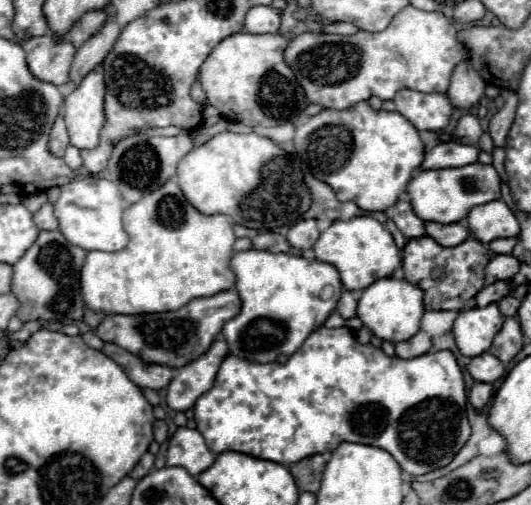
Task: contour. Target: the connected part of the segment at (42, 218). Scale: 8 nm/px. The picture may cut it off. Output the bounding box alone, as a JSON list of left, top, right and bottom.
[33,204,57,230]

